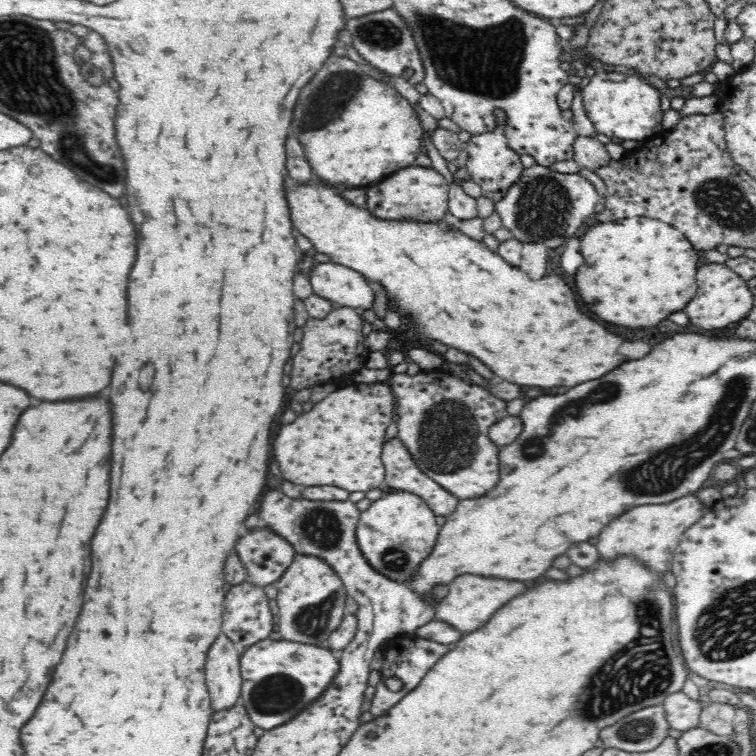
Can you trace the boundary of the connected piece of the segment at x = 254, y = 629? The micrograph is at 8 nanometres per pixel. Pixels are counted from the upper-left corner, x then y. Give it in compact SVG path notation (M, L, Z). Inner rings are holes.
M247 580L232 585L224 600L224 612L221 631L228 637L238 650L244 650L260 640L270 639L274 628L272 613L270 613L270 602L262 587L252 584Z

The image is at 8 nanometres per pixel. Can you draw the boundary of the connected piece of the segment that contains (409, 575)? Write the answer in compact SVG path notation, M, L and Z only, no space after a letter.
M396 491L372 502L370 508L360 514L356 538L362 555L376 572L407 584L416 576L420 563L434 551L438 532L436 516L421 497Z

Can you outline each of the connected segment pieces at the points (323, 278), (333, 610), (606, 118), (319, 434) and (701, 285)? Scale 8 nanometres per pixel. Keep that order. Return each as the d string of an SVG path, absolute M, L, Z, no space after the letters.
M326 262L313 266L306 275L312 284L313 294L320 298L361 312L372 308L374 292L358 272Z
M296 555L286 572L275 582L278 589L278 632L284 640L326 647L328 636L342 623L348 593L338 578L338 573L318 556Z
M592 73L590 80L581 90L583 105L595 130L610 138L636 140L639 142L663 132L660 93L650 84L636 76Z
M387 382L355 383L332 391L310 412L298 416L292 424L284 424L274 438L274 460L280 464L282 476L302 486L338 486L348 492L368 492L384 482L384 466L380 452L386 428L394 422L394 396Z
M726 263L706 264L698 268L698 294L690 304L684 308L684 312L690 316L690 322L694 326L714 330L714 328L726 328L734 322L740 322L746 318L754 302L754 295L742 280Z

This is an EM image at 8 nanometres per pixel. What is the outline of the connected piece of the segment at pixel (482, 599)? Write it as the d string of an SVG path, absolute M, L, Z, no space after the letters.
M474 574L457 576L448 585L449 592L434 608L434 617L442 623L450 624L462 634L483 628L498 608L506 606L514 596L520 596L526 590L526 586L519 580L495 579Z

